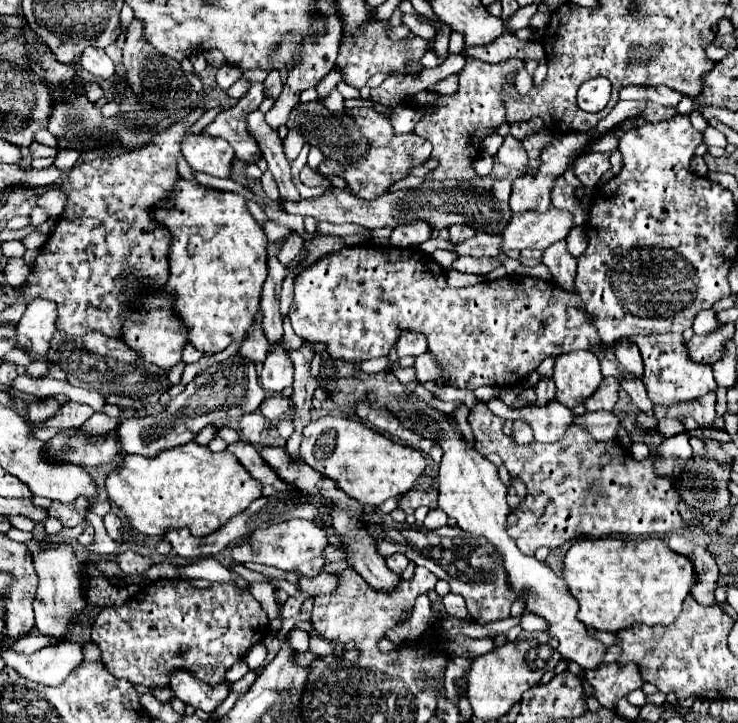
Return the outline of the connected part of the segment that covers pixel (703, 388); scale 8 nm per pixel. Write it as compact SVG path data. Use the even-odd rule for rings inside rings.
M646 335L646 337L628 337L630 341L634 341L640 347L642 359L644 363L643 383L646 387L648 397L654 405L676 405L682 401L692 401L698 399L706 393L716 393L718 391L718 383L714 381L712 375L712 367L710 365L702 365L702 363L692 363L692 359L688 359L682 335Z

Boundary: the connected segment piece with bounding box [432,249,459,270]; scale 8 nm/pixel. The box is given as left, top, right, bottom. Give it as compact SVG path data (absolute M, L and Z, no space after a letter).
M438 249L432 254L432 258L439 263L445 270L449 270L450 265L458 258L456 253Z

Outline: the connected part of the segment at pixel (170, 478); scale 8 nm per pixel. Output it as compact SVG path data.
M186 443L180 447L174 447L170 451L162 451L156 459L144 459L140 455L128 455L128 459L124 459L124 467L118 471L112 471L106 477L106 491L108 491L108 499L114 501L118 505L118 509L122 511L122 515L126 517L128 525L142 533L142 535L164 535L170 529L190 529L192 535L204 537L204 535L212 535L214 531L218 531L222 525L226 525L230 521L230 517L246 511L250 507L252 501L262 497L262 483L258 479L254 479L244 467L242 463L236 459L236 455L232 455L230 451L220 451L220 453L212 453L208 447Z

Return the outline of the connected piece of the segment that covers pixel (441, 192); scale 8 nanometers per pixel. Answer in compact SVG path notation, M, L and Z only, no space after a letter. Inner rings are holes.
M424 181L416 189L406 189L406 191L396 191L396 193L384 193L382 197L376 197L372 201L360 199L348 189L338 189L338 187L328 187L322 195L310 197L310 199L298 199L292 201L290 197L282 197L280 203L284 205L284 211L290 215L302 215L302 217L314 217L318 221L328 221L328 223L356 223L368 229L376 227L396 227L400 221L416 221L416 219L426 219L434 229L446 229L454 223L464 223L474 227L476 231L486 231L486 233L500 233L500 227L508 223L512 217L512 211L508 203L502 203L494 197L490 189L484 189L478 183L434 183L434 181Z

